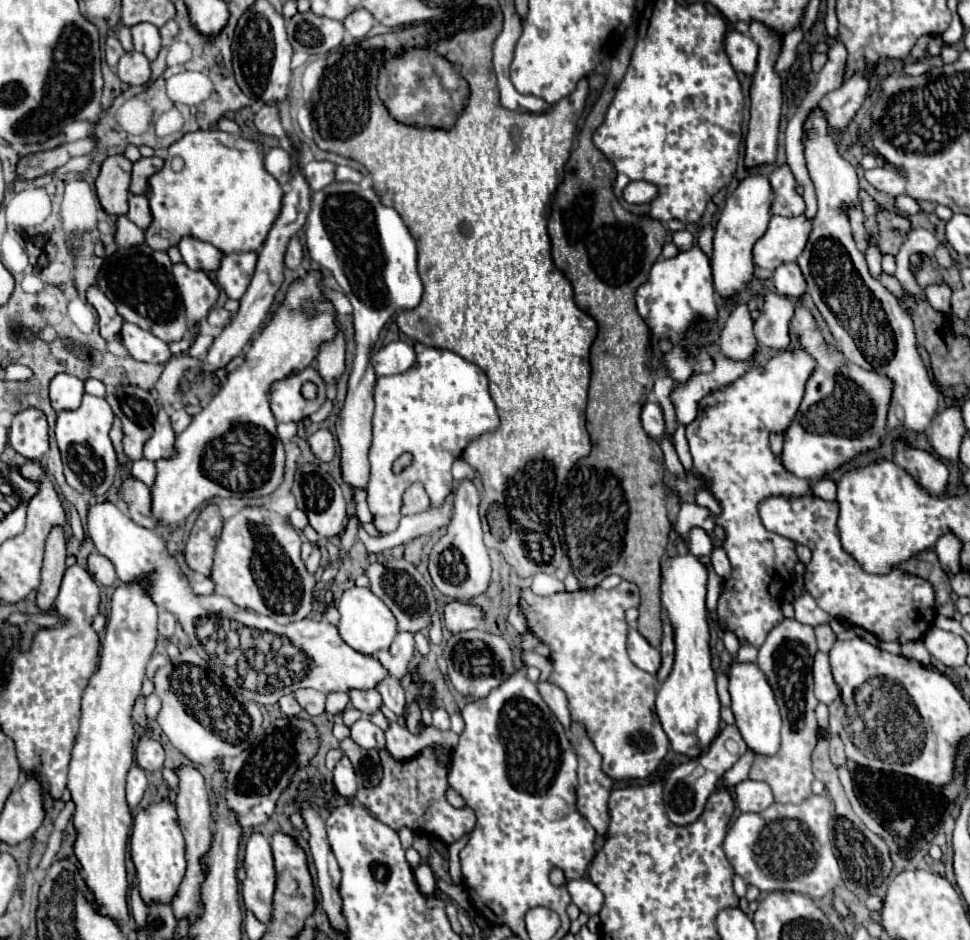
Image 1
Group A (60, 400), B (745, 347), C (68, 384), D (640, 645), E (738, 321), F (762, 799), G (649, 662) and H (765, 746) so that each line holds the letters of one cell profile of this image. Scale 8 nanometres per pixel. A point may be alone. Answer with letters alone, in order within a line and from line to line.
A C
B E
D G
F
H

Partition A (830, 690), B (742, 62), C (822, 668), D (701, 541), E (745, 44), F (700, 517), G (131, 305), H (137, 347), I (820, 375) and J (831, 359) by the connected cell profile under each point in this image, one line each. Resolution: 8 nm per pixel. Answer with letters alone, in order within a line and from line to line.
A C
B E
D
F
G
H
I J

